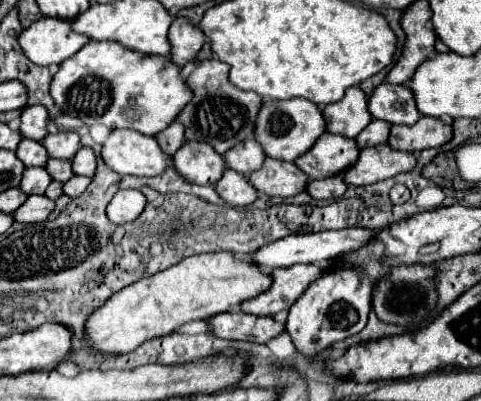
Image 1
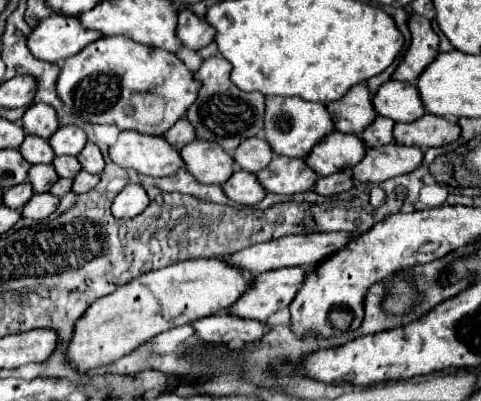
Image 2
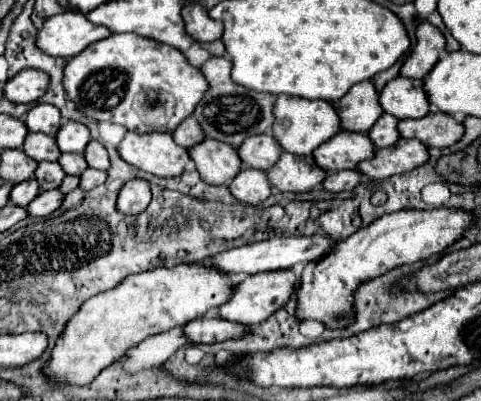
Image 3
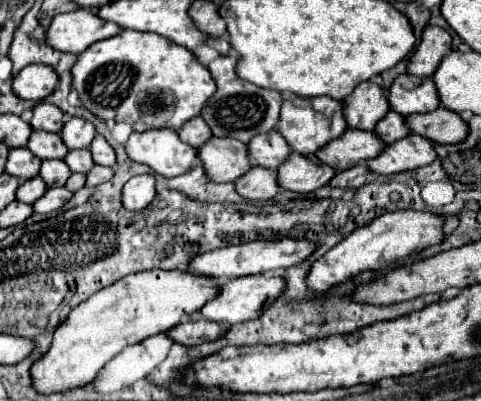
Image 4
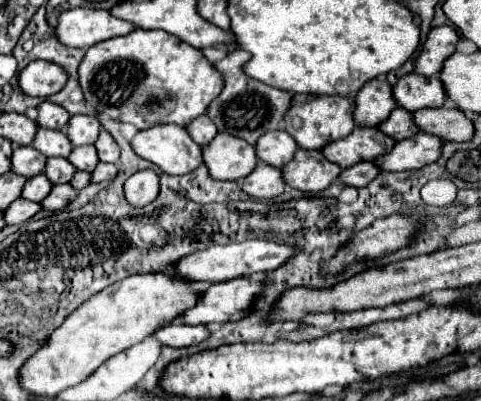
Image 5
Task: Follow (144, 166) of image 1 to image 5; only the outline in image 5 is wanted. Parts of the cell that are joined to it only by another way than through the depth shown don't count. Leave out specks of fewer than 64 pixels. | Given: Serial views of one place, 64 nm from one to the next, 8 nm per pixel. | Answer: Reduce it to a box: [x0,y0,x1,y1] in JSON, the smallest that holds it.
[132,124,204,174]

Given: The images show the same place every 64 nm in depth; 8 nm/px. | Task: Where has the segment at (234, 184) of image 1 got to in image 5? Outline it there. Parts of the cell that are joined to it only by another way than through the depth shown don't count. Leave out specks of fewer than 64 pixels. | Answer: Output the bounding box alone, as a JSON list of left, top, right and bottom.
[240,164,286,198]

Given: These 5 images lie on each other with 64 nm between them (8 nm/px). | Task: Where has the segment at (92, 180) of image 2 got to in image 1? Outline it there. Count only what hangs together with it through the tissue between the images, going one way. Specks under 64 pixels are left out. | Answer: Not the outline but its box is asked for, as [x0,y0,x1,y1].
[64,176,90,198]

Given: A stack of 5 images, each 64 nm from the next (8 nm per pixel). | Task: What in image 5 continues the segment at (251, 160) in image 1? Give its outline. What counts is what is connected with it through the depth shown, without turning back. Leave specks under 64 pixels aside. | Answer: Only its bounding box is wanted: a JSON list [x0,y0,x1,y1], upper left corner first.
[256,130,298,168]

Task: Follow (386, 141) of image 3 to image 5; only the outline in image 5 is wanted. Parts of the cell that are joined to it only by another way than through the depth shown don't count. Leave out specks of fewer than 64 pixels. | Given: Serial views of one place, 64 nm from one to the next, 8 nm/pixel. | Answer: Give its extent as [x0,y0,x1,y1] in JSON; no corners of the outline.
[380,108,420,140]

